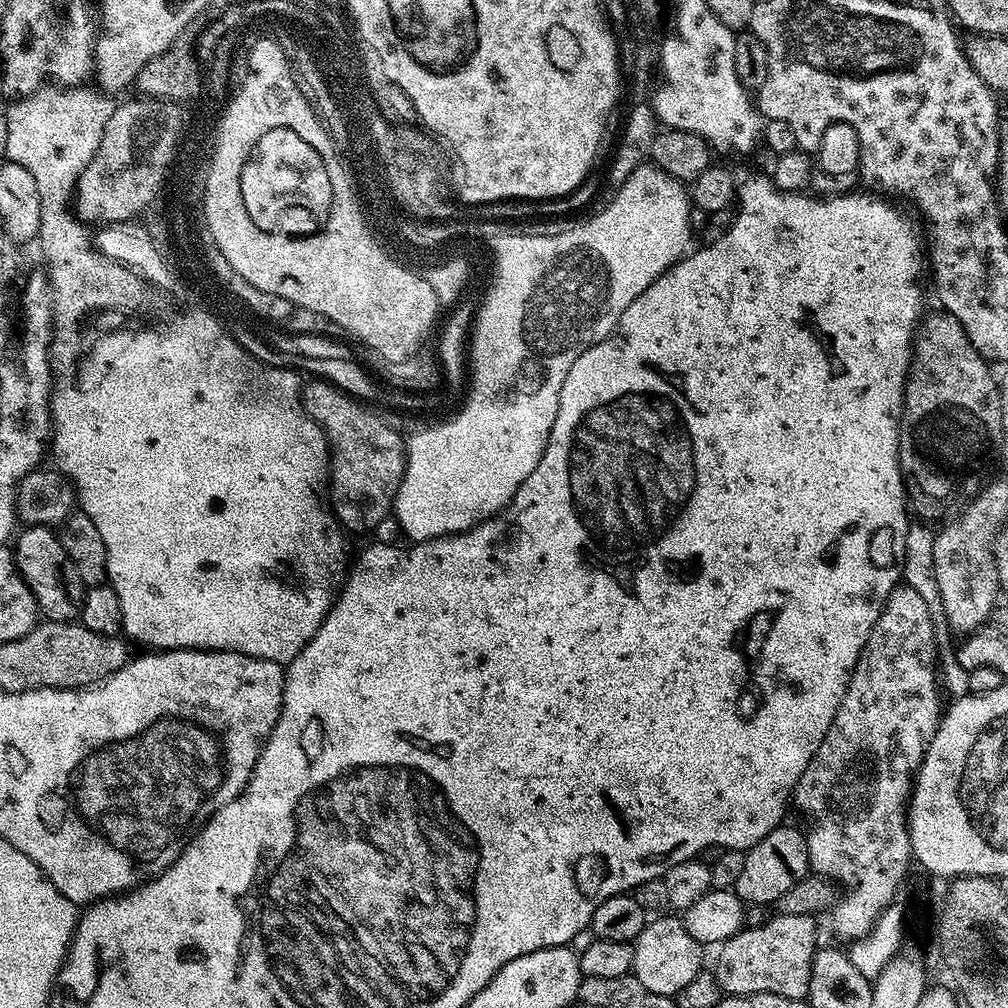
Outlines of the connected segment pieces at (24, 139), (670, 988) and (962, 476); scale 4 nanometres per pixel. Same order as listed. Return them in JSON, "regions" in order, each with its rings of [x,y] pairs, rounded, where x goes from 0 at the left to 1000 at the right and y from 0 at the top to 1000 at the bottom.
{"regions":[[[[41,85],[37,91],[31,91],[29,95],[17,98],[15,101],[6,108],[8,116],[8,124],[10,125],[10,138],[6,141],[8,149],[7,158],[18,161],[20,165],[26,165],[26,169],[30,169],[30,173],[34,173],[34,181],[38,184],[38,194],[42,200],[42,220],[40,221],[40,233],[38,235],[38,243],[44,249],[44,254],[49,258],[46,273],[49,282],[56,278],[56,282],[95,282],[95,270],[120,270],[119,266],[111,265],[107,262],[105,255],[98,251],[93,245],[93,234],[90,229],[85,228],[84,223],[73,213],[72,207],[69,203],[73,198],[73,191],[75,188],[75,182],[81,173],[81,169],[85,169],[85,165],[89,165],[89,161],[93,157],[93,153],[97,149],[97,145],[103,136],[105,129],[105,121],[109,121],[109,113],[113,113],[116,105],[116,100],[110,94],[104,93],[102,90],[94,89],[95,91],[83,91],[87,89],[80,89],[75,85]]],[[[663,908],[667,909],[644,912],[637,927],[633,927],[633,931],[627,937],[629,954],[626,967],[630,968],[633,974],[637,974],[637,978],[641,978],[643,984],[667,990],[699,959],[699,941],[681,923],[674,908]]],[[[929,308],[929,311],[918,313],[915,320],[911,325],[912,332],[907,338],[907,348],[905,350],[905,364],[901,366],[901,379],[897,384],[897,412],[893,414],[893,462],[903,477],[903,504],[906,509],[909,508],[914,517],[926,518],[925,516],[933,516],[937,518],[945,510],[951,509],[957,503],[958,497],[965,491],[963,476],[972,468],[972,463],[976,460],[976,455],[980,451],[987,449],[989,445],[997,439],[996,433],[998,427],[994,423],[994,399],[992,398],[992,381],[990,377],[984,374],[981,358],[974,355],[974,351],[970,351],[970,347],[966,347],[966,343],[962,339],[962,335],[958,335],[958,327],[954,327],[954,323],[945,313],[940,313],[936,308]]]]}

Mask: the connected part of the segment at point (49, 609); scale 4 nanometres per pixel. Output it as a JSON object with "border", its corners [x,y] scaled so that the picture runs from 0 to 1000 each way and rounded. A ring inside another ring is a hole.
{"border":[[[42,520],[25,523],[23,527],[20,533],[15,533],[16,563],[26,581],[34,589],[39,610],[45,616],[74,616],[79,610],[85,580],[79,574],[77,565],[71,561],[71,555],[65,550],[59,531],[51,523]]]}

